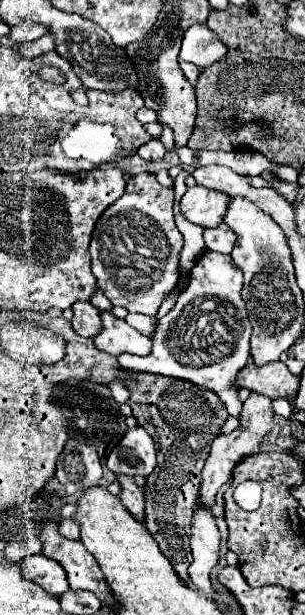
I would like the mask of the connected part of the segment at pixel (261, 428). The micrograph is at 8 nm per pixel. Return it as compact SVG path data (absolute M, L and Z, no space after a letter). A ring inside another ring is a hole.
M251 393L247 397L247 401L243 403L241 419L239 419L237 429L231 431L231 433L225 433L225 435L217 435L215 441L211 443L211 451L209 451L209 457L205 461L203 473L201 473L201 487L199 487L197 505L207 509L207 507L211 507L215 503L215 495L217 495L219 487L225 485L231 479L231 471L239 463L239 459L243 459L245 455L251 455L251 453L259 453L261 439L265 435L269 435L273 427L275 427L273 399L269 399L269 397L261 395L261 393Z

